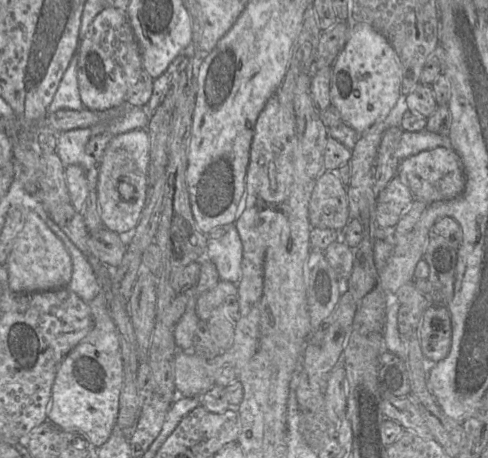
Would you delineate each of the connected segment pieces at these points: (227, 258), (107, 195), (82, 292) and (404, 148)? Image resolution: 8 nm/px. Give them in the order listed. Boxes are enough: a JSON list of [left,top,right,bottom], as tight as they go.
[[205,225,242,284],[97,129,149,235],[42,220,101,302],[396,129,452,161]]

